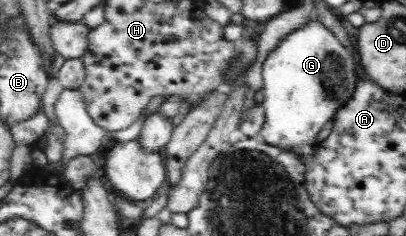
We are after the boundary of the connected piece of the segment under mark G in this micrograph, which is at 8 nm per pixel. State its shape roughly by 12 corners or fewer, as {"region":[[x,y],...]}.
{"region":[[312,16],[262,64],[259,139],[314,160],[357,90]]}

